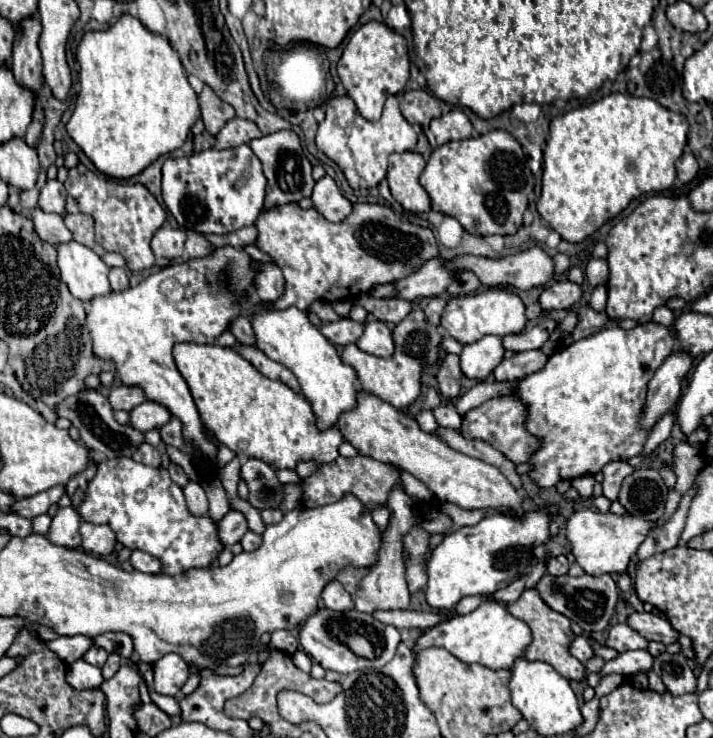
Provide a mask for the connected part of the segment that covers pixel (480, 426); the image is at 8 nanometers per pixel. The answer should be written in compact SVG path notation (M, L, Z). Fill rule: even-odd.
M496 397L496 399L484 401L480 407L468 411L462 417L460 433L468 439L482 439L482 441L490 443L502 455L506 455L512 463L526 463L528 457L536 451L538 441L536 441L536 437L532 437L524 429L524 419L526 419L526 411L524 411L524 405L518 399L514 399L514 397Z

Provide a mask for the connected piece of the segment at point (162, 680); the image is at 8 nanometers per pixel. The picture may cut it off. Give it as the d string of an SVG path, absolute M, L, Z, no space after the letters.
M168 653L164 655L156 665L154 665L154 689L160 695L168 695L168 697L178 697L182 685L186 683L190 673L190 667L186 665L186 661L176 655L176 653Z

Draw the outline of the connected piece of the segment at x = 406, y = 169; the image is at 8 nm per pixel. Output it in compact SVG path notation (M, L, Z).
M404 151L390 155L388 165L388 185L394 199L412 213L430 211L430 197L426 189L418 183L426 161L416 151Z

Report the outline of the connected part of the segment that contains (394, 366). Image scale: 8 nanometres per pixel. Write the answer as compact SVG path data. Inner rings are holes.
M422 309L410 311L404 321L400 321L394 329L394 343L396 343L396 353L388 359L368 355L360 351L356 345L346 345L342 351L342 363L354 367L358 371L358 381L362 391L372 393L380 397L382 401L394 405L396 409L408 407L418 395L420 395L420 371L426 363L436 363L438 361L438 347L440 347L440 331L424 321Z

